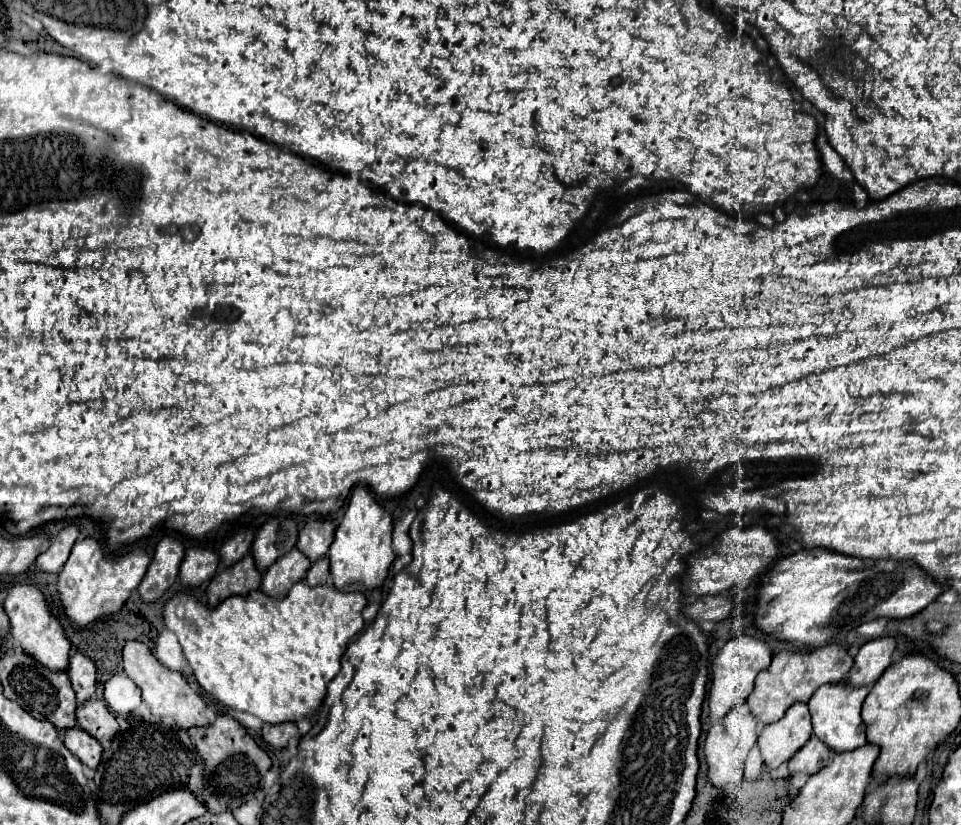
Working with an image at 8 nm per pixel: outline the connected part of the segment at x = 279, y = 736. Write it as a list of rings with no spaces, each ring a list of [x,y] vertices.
[[[285,722],[285,724],[265,724],[263,726],[263,740],[271,746],[271,748],[287,748],[291,738],[299,738],[299,730],[295,724]]]

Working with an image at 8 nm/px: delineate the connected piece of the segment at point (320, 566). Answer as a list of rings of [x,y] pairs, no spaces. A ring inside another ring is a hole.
[[[321,558],[309,568],[305,582],[307,582],[307,586],[323,586],[329,582],[329,576],[331,576],[329,574],[329,560]]]

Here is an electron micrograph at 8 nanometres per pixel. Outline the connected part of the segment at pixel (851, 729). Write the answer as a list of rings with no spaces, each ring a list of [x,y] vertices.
[[[839,682],[839,684],[821,686],[809,700],[813,734],[821,738],[821,742],[825,742],[833,750],[833,754],[841,754],[865,746],[865,724],[861,720],[861,706],[867,692],[869,688],[851,688],[845,686],[845,682]]]

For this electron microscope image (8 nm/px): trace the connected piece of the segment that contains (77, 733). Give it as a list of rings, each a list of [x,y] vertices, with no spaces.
[[[73,728],[73,730],[65,730],[65,746],[91,770],[95,770],[101,762],[101,754],[103,754],[103,746],[89,736],[87,732],[83,732],[81,728]]]

